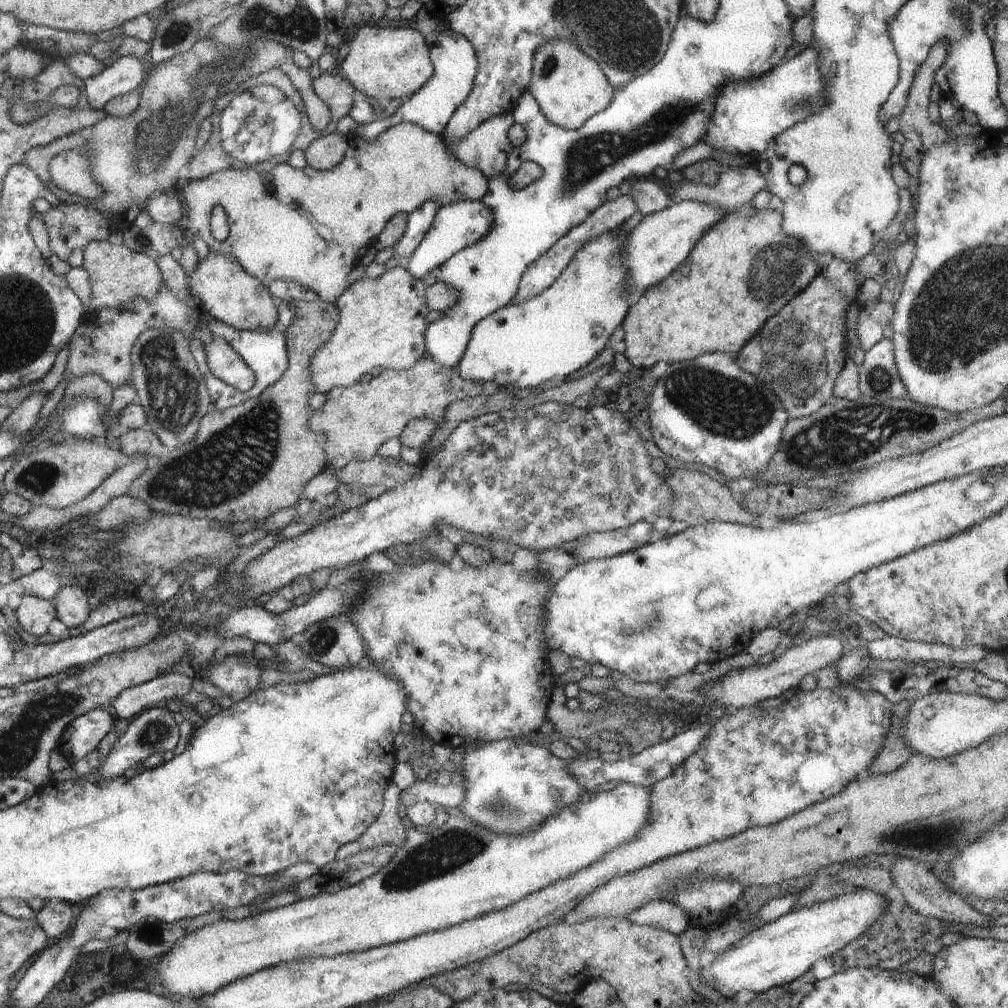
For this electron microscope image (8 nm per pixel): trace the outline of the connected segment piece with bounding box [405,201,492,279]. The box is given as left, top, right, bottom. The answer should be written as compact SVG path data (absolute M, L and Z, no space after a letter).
M458 201L444 205L436 211L432 226L406 262L405 269L416 279L422 279L456 252L482 240L490 230L492 230L492 210L486 204L480 201Z

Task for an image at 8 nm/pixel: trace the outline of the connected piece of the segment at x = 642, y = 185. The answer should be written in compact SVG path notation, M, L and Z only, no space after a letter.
M640 178L634 180L633 183L630 195L634 198L634 204L643 216L656 214L673 203L667 193L667 185L660 184L658 180Z

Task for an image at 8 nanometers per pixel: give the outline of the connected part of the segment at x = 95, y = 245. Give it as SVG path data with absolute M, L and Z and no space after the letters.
M108 240L88 242L83 248L83 267L90 278L90 309L128 308L136 298L154 300L163 284L157 261L124 245L114 245Z

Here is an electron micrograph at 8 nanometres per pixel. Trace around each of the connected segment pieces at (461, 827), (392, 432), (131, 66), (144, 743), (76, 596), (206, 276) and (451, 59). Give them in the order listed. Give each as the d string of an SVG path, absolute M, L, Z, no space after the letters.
M623 781L606 792L585 792L578 804L562 808L556 816L550 816L536 832L530 832L526 836L494 834L474 824L472 820L462 816L462 813L454 811L450 812L440 828L429 832L418 832L414 825L408 826L405 828L406 842L402 850L392 857L388 866L381 868L374 876L335 893L322 893L292 902L288 906L252 914L242 920L223 919L190 932L188 936L180 938L172 950L160 958L159 963L148 966L148 977L144 970L142 980L136 980L134 985L138 984L139 987L139 984L144 984L148 988L159 984L164 993L169 993L170 996L179 994L184 998L200 1000L218 992L226 984L232 984L234 980L252 976L276 964L302 960L306 956L333 957L344 953L364 952L404 942L426 932L438 932L454 924L474 920L476 916L508 908L524 896L538 892L540 888L546 888L556 880L568 878L580 868L588 868L600 862L612 848L618 848L624 842L632 842L650 820L650 790L652 787L642 788Z
M425 354L408 370L383 370L378 377L372 377L368 383L356 383L349 387L332 388L326 394L322 408L312 412L308 424L314 432L325 436L325 461L334 469L342 469L350 460L368 460L376 456L378 448L390 440L398 438L403 428L416 418L428 418L435 423L442 423L446 408L455 400L474 398L483 393L483 383L467 381L457 367L444 366L432 360L432 356Z
M136 56L119 58L112 66L106 67L102 74L84 81L88 104L94 110L102 110L113 98L135 91L144 82L144 76L144 59Z
M149 707L140 713L138 718L134 718L128 725L127 730L118 738L116 748L99 763L93 763L94 769L90 778L98 780L100 778L118 778L122 776L128 768L140 764L152 754L163 754L166 751L173 751L180 739L180 726L176 723L173 713L168 708Z
M64 585L54 599L54 605L58 620L75 632L88 620L91 610L86 593L80 589L80 586L75 585Z
M209 251L188 279L190 292L207 315L228 326L254 332L268 330L278 320L277 306L270 291L255 276L248 274L232 256Z
M442 30L436 40L436 44L430 44L430 60L434 67L432 72L432 78L424 84L423 88L420 88L418 92L415 92L411 97L403 100L403 104L398 107L397 111L392 113L391 116L380 118L371 122L370 124L361 124L357 128L358 132L362 134L362 138L366 138L368 142L374 142L382 132L386 132L388 128L396 126L402 122L412 122L421 126L424 130L431 132L432 134L442 136L444 128L448 124L450 118L456 109L472 92L472 86L474 86L474 77L478 72L478 56L472 48L472 44L468 42L468 39L457 32L452 30Z

